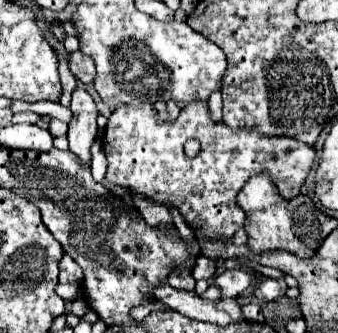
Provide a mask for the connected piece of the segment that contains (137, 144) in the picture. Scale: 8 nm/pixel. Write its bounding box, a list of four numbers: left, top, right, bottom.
[103,100,315,238]

